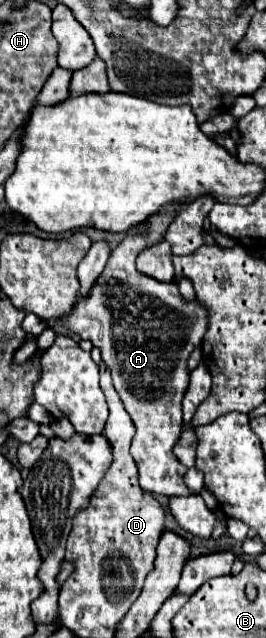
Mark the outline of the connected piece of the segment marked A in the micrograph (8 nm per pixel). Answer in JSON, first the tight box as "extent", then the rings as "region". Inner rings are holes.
{"extent":[58,202,208,496],"region":[[[176,202],[168,204],[148,220],[146,232],[128,234],[112,250],[108,266],[92,284],[88,296],[80,296],[72,310],[58,318],[64,328],[76,332],[80,338],[88,338],[102,350],[102,360],[112,372],[114,388],[136,426],[132,456],[138,466],[140,486],[162,496],[190,494],[184,484],[188,468],[172,454],[172,446],[182,434],[182,398],[190,376],[186,360],[192,346],[200,346],[208,318],[204,306],[196,304],[196,300],[184,302],[180,298],[176,282],[158,282],[138,272],[134,260],[148,244],[162,240],[178,208]]]}

